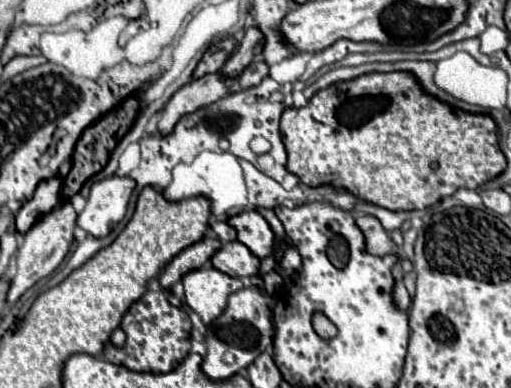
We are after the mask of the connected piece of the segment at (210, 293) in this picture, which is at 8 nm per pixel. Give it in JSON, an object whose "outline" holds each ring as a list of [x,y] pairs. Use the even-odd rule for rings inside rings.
{"outline":[[[210,266],[188,272],[182,278],[182,284],[186,304],[202,318],[206,326],[224,312],[228,296],[242,288],[240,278],[230,278]]]}

